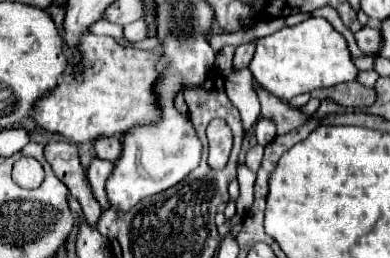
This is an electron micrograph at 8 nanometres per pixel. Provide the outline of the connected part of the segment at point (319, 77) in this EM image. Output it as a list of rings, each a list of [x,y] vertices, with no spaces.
[[[309,17],[293,27],[283,27],[273,35],[257,39],[249,71],[261,89],[281,101],[291,101],[301,93],[353,81],[357,77],[357,67],[351,61],[343,35],[321,17]]]

